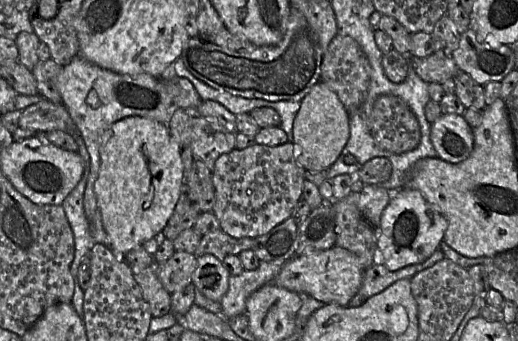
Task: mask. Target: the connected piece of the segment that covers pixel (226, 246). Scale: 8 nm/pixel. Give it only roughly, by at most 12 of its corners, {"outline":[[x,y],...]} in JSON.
{"outline":[[222,229],[202,235],[196,257],[211,254],[223,262],[253,247],[249,237]]}

